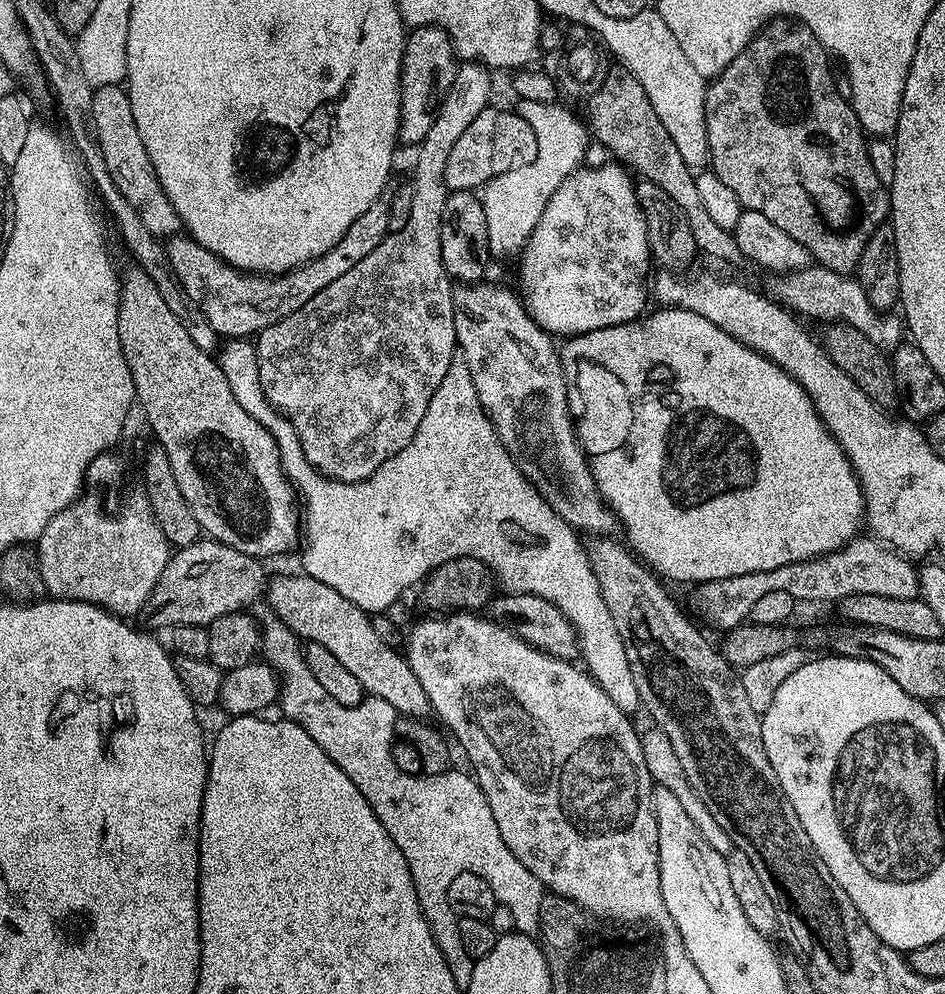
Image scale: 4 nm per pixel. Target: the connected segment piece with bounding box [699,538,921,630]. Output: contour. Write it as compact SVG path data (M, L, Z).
M857 538L838 550L815 556L812 560L790 562L790 566L778 566L776 570L738 574L734 578L722 578L706 582L699 589L700 604L704 612L723 630L739 628L751 617L754 602L770 590L786 590L798 602L804 600L832 600L839 602L850 594L882 594L888 598L917 599L921 595L918 568L909 557L877 542L875 539Z

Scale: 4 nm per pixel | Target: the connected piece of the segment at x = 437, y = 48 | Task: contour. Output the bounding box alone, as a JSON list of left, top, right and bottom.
[399,24,458,146]

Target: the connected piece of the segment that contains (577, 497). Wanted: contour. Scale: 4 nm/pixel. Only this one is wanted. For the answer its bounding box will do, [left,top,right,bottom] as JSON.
[452,283,618,538]

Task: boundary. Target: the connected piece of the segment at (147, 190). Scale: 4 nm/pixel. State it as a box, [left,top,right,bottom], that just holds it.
[92,84,182,238]

